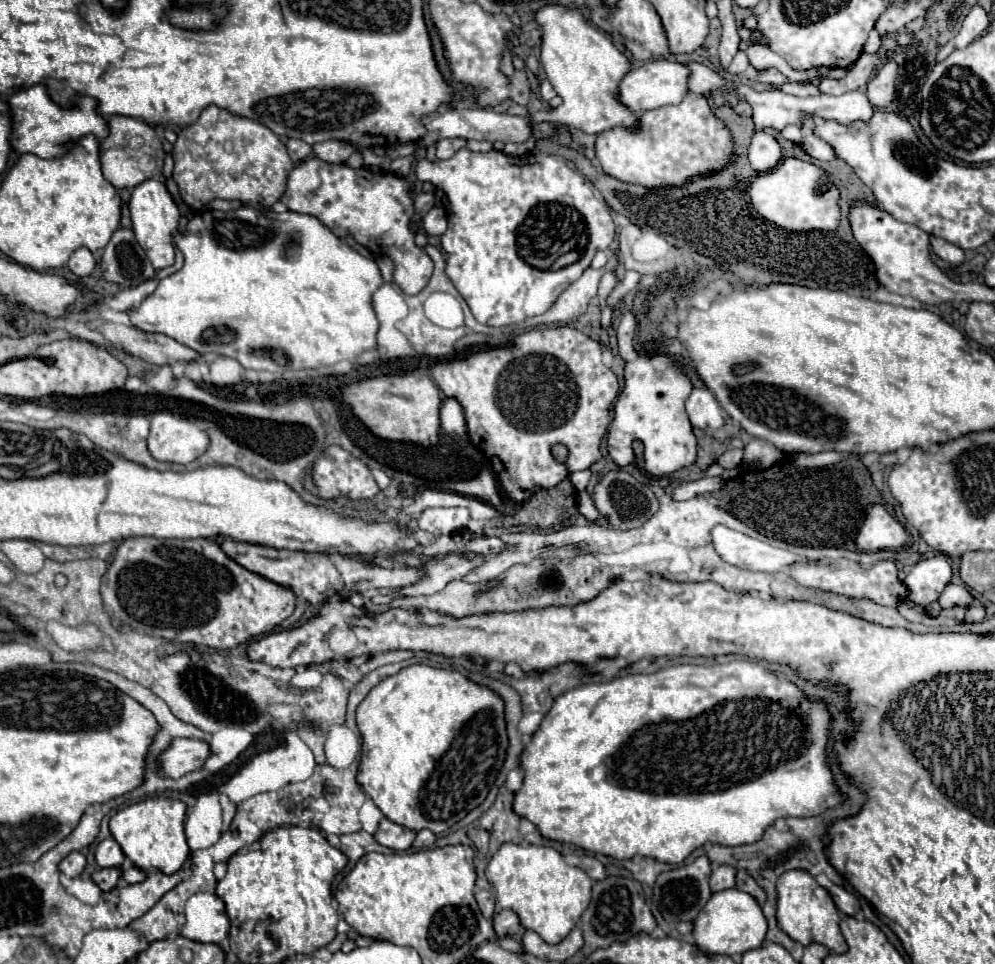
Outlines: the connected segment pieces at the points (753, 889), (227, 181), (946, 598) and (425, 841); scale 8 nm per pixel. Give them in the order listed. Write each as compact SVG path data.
M746 871L736 873L736 889L752 895L758 901L758 905L764 905L764 901L766 901L766 893L758 887L758 883Z
M216 105L206 107L194 125L188 125L178 133L172 155L174 155L172 179L176 181L184 203L194 211L206 207L216 197L228 199L228 201L238 199L238 201L254 205L254 207L258 207L258 205L272 207L284 195L288 173L290 173L290 169L294 169L294 161L288 157L286 145L280 143L280 139L266 125L262 125L254 119L248 119L248 117L234 115Z
M948 583L946 589L942 591L942 595L938 597L938 603L942 609L948 609L948 607L954 607L954 605L970 605L972 603L972 595L968 593L968 589L964 585L952 585Z
M422 829L422 831L418 831L418 835L416 835L416 841L414 841L414 849L434 847L434 841L436 841L436 835L434 835L430 829Z

